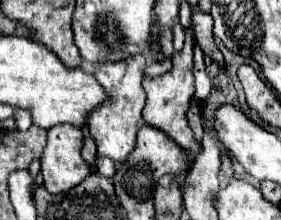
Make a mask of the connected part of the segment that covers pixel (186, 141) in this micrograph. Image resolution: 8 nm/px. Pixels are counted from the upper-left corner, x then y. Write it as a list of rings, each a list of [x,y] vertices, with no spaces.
[[[188,28],[186,30],[186,44],[184,44],[184,50],[174,54],[174,68],[162,76],[157,78],[149,78],[144,76],[142,80],[142,86],[146,90],[146,106],[142,110],[142,120],[146,126],[152,126],[156,130],[162,130],[174,144],[178,144],[182,150],[186,150],[188,154],[196,156],[202,152],[202,144],[196,142],[192,130],[190,130],[190,124],[188,124],[188,108],[190,108],[190,102],[192,102],[192,96],[194,96],[194,76],[192,76],[192,36],[194,36],[194,30]]]

